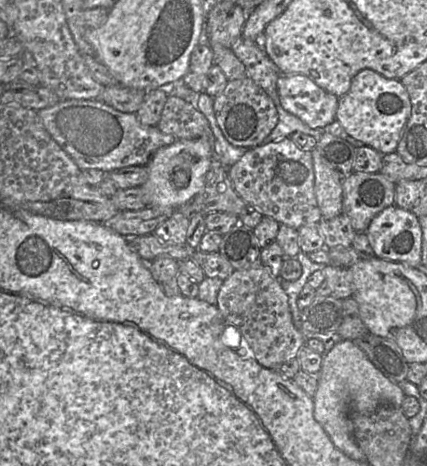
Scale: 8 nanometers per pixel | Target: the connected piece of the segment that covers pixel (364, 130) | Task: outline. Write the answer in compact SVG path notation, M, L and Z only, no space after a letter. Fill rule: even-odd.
M366 68L353 77L349 91L339 97L335 119L350 136L386 155L396 152L410 112L409 94L401 81Z

